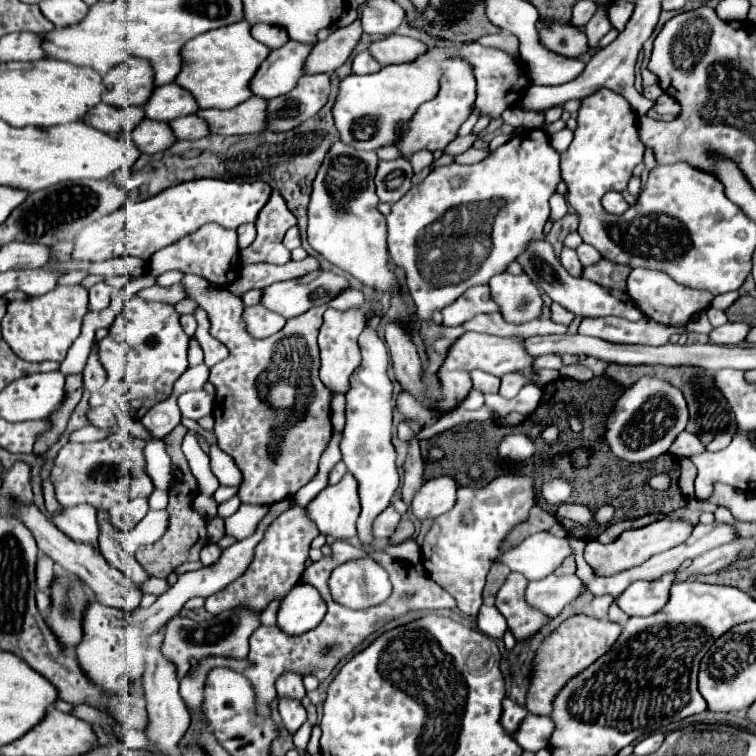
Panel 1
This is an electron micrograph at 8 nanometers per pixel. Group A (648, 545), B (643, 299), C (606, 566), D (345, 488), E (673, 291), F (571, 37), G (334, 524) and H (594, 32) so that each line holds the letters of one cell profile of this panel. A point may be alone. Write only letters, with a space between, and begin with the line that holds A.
A C
B E
D G
F
H

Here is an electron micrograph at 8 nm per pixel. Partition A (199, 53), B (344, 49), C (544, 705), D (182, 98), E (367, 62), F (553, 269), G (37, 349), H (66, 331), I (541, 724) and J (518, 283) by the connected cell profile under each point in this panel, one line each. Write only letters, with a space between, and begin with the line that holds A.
A
B
C
D
E
F
G H
I
J

